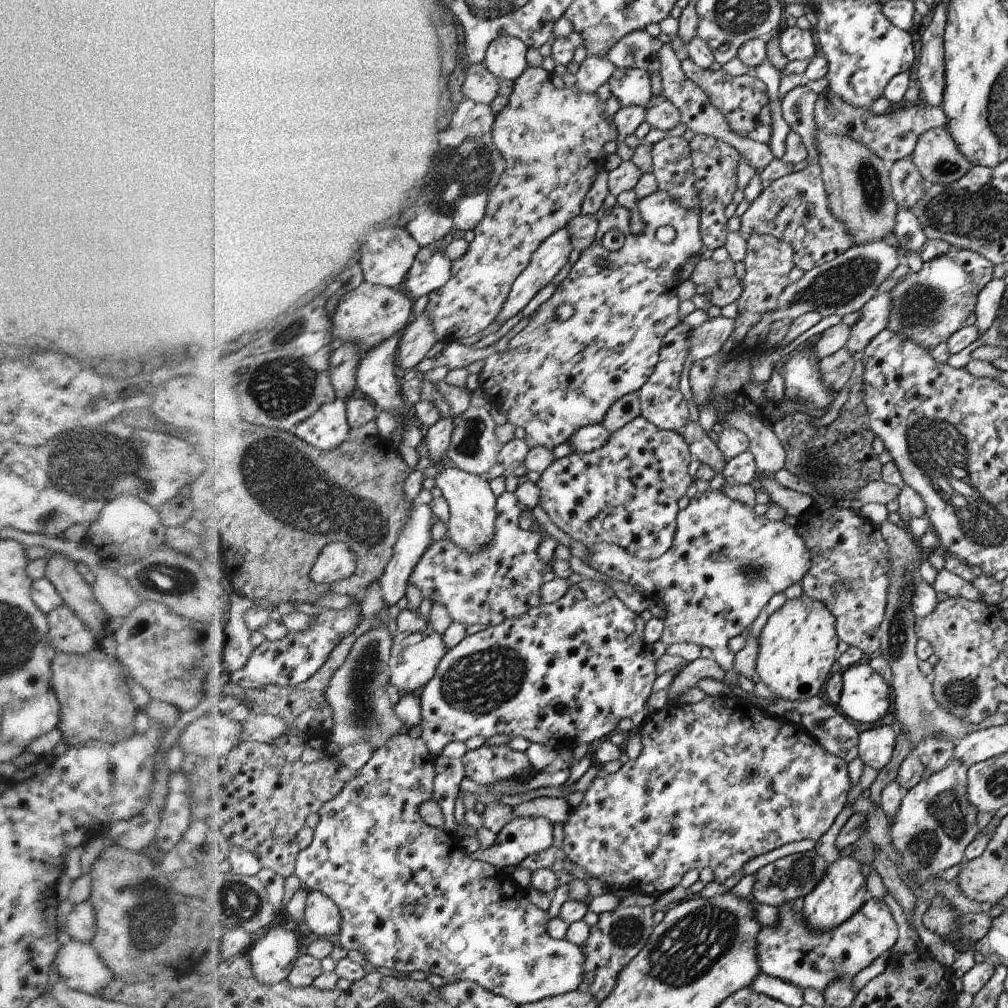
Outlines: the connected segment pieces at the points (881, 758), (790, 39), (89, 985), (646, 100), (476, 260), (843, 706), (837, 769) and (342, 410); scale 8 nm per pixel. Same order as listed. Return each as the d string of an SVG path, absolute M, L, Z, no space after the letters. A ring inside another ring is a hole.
M890 725L870 728L859 733L859 757L863 764L880 771L892 758L897 735Z
M786 27L779 36L779 45L784 56L791 60L810 60L815 57L814 33L798 27Z
M70 939L58 948L54 965L58 978L64 980L73 991L82 991L90 996L102 994L116 977L102 962L91 942Z
M616 68L608 80L612 96L620 102L621 107L642 106L645 109L654 98L650 90L650 75L646 70L637 68Z
M542 67L526 69L514 81L510 99L494 121L493 144L505 159L505 172L489 194L486 216L474 228L475 237L466 254L454 261L454 274L450 282L429 296L426 308L432 316L438 338L446 343L474 336L496 320L514 281L526 270L542 242L581 214L582 202L585 202L594 178L604 166L604 144L608 140L617 140L619 136L613 118L604 116L605 103L598 99L595 92L586 94L576 85L560 90L554 86L551 77L552 73Z
M865 662L842 671L842 692L836 705L857 725L876 724L890 711L890 686Z
M736 695L718 698L707 696L706 700L696 704L667 703L666 707L646 715L640 726L639 736L642 741L642 752L638 758L624 759L622 768L614 774L608 774L600 767L598 776L592 780L592 784L584 793L581 805L573 809L570 818L563 824L564 840L561 849L583 875L599 878L609 889L628 888L632 893L657 896L681 884L681 880L689 871L701 871L706 866L714 872L716 882L732 889L744 877L742 868L746 862L789 842L806 838L817 841L822 834L828 832L828 828L832 826L838 814L843 812L842 808L846 804L846 796L850 790L850 776L845 759L830 754L830 751L814 739L801 723L791 723L786 718L769 715L761 707L750 703L744 704L742 698Z
M336 399L302 422L294 431L304 442L320 450L330 451L351 438L353 426L348 418L348 401Z

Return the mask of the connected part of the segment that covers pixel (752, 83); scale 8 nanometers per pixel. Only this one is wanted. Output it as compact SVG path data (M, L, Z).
M685 56L682 57L681 67L684 74L700 86L710 98L710 102L722 112L730 130L734 130L740 136L768 144L773 133L773 118L770 112L768 89L762 79L753 72L737 77L727 74L722 69L712 72L709 69L700 68Z

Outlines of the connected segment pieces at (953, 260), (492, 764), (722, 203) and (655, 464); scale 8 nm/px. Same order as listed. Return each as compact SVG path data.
M951 247L946 255L938 256L925 262L917 273L910 272L900 280L890 291L892 294L892 310L888 316L888 330L893 329L896 336L906 340L912 340L918 346L926 347L932 352L938 344L947 342L948 338L962 328L964 320L972 316L972 312L977 309L978 297L985 286L993 280L994 264L977 251L970 249L955 249Z
M482 745L461 758L465 776L477 784L490 786L500 780L517 780L531 770L527 754L508 745Z
M695 136L689 142L690 154L693 157L694 188L700 198L701 234L706 246L716 250L725 246L728 234L728 219L724 210L732 203L734 190L736 190L736 166L740 155L732 145L722 142L714 137Z
M640 414L632 422L612 432L608 442L599 449L584 454L571 451L541 472L537 481L540 506L558 528L587 547L594 546L596 542L606 542L617 544L642 560L660 558L673 545L678 514L676 502L686 494L686 488L692 482L688 474L688 445L688 440L682 438L680 433L666 432Z

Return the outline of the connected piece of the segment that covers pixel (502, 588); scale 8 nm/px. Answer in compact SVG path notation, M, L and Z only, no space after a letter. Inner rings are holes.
M503 492L497 497L496 514L498 516L496 516L496 532L492 542L488 546L484 546L480 552L470 554L470 552L462 550L462 547L459 547L452 540L452 537L445 536L441 541L432 545L422 557L414 569L411 584L418 587L426 598L444 604L452 612L454 622L460 622L466 627L474 626L474 624L482 624L482 626L501 625L503 621L534 609L534 606L541 604L541 589L544 585L542 574L550 570L554 559L549 564L544 564L540 560L536 549L538 544L549 534L542 527L540 530L522 530L518 524L522 512L526 512L526 506L522 506L518 502L515 493Z

